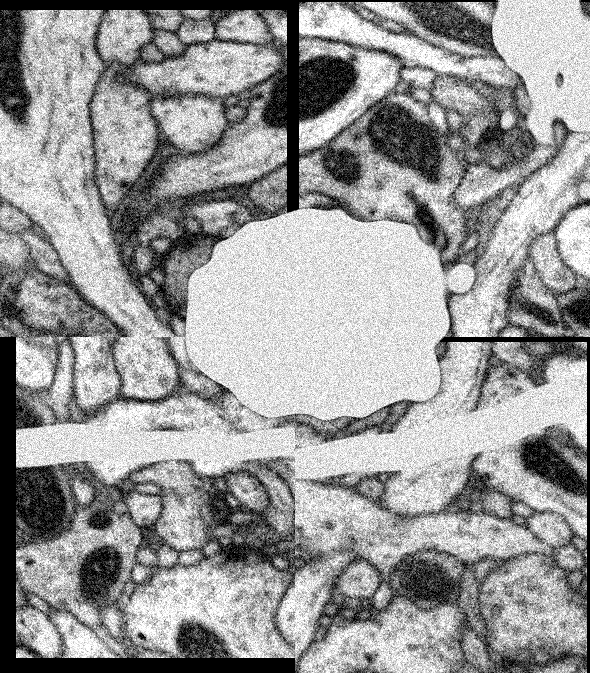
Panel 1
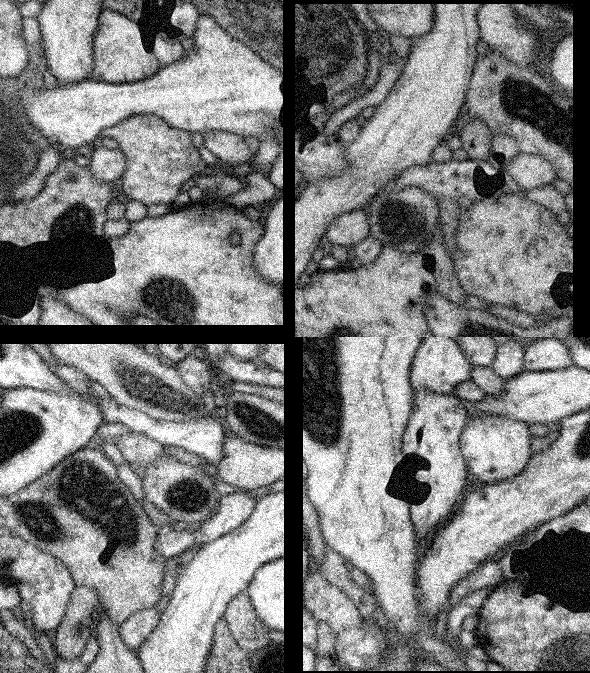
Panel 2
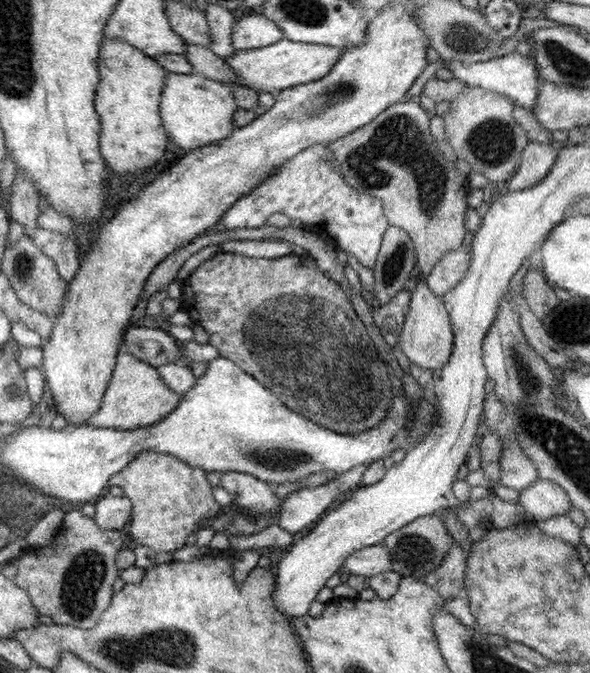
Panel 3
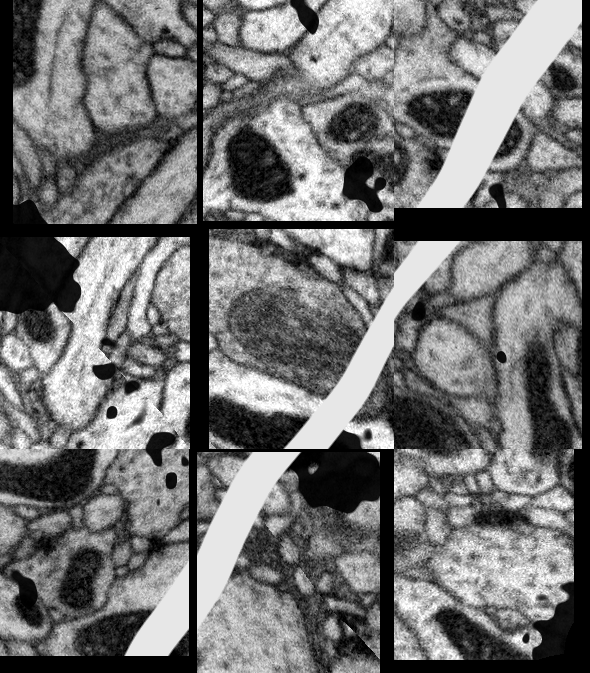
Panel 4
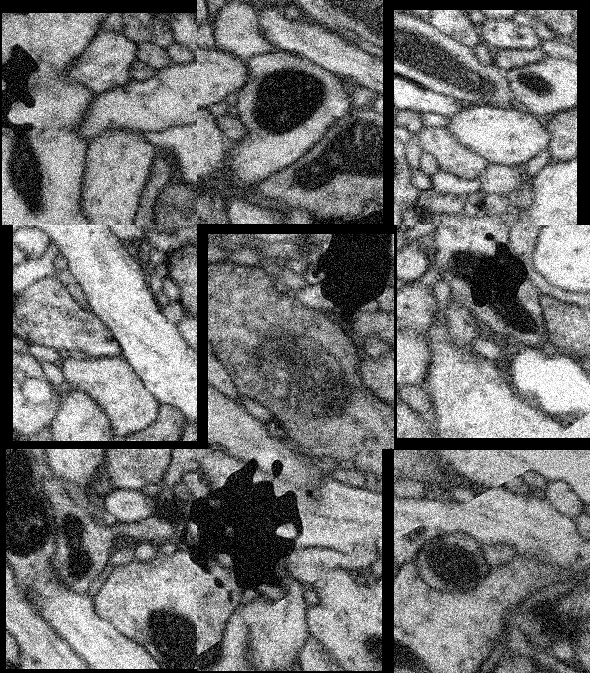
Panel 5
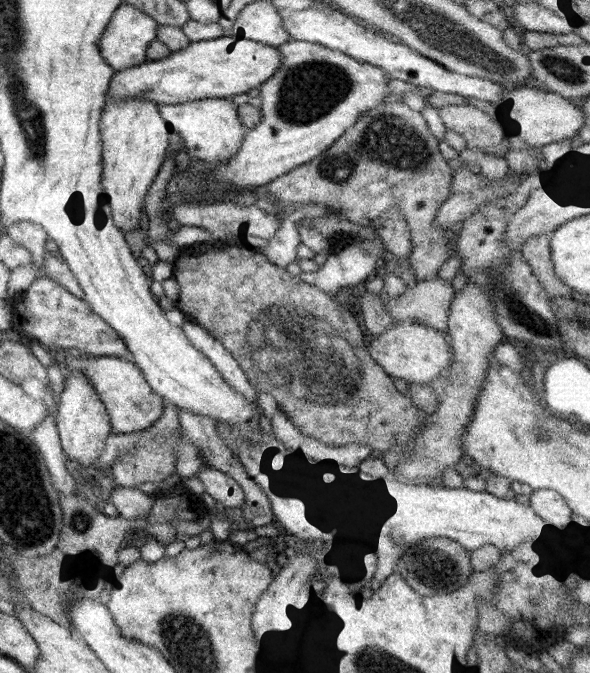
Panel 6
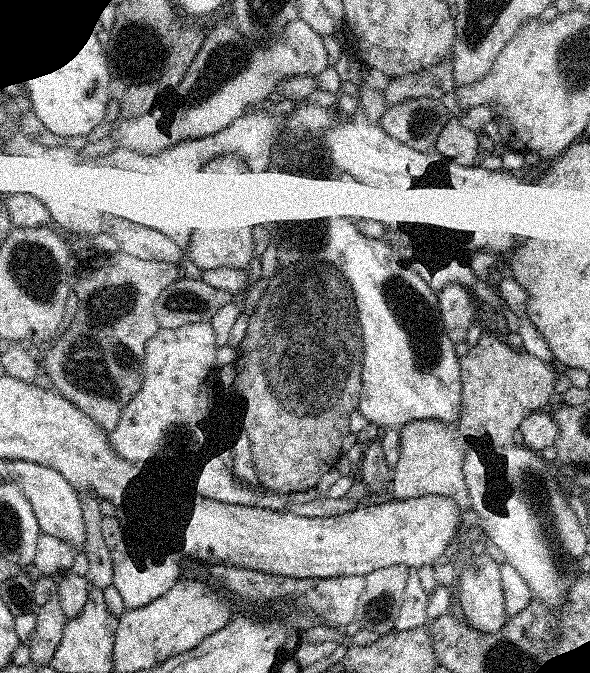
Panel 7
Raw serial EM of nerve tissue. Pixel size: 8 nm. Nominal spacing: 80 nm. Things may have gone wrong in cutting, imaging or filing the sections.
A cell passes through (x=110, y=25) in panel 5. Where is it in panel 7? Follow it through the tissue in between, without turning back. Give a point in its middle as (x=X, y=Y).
(x=73, y=591)

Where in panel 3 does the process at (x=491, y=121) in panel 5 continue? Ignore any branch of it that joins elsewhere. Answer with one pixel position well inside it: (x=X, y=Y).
(x=557, y=107)

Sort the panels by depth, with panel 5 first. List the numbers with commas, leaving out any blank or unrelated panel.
5, 6, 1, 2, 3, 7, 4

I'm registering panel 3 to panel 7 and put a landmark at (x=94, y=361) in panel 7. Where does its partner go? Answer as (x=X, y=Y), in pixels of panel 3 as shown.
(x=394, y=150)

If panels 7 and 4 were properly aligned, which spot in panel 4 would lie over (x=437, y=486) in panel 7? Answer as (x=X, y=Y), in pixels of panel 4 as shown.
(x=104, y=426)

